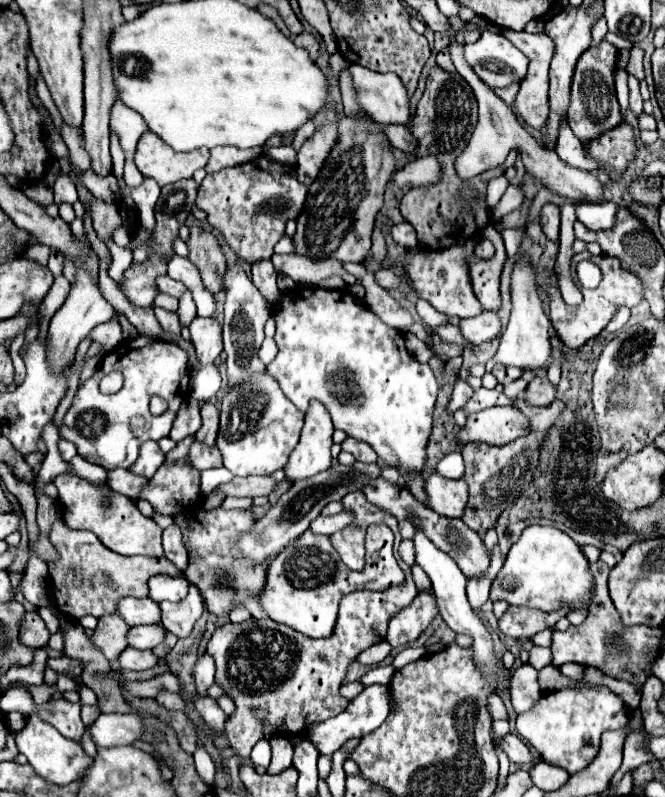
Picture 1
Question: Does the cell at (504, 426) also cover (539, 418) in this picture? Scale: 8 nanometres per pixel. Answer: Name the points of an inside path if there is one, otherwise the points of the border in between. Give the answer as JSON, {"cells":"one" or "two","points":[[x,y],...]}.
{"cells":"two","points":[[468,442],[480,441],[492,446],[504,446],[508,442],[513,442],[516,438],[530,434],[530,421],[528,417],[513,405]]}

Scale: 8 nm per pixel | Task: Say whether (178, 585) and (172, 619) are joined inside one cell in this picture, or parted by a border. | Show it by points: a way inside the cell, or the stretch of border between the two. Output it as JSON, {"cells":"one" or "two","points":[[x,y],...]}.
{"cells":"two","points":[[159,603],[163,601],[179,602],[180,600],[183,600],[188,595],[189,587],[191,585]]}

